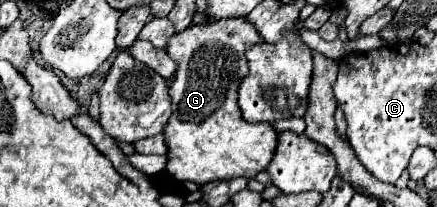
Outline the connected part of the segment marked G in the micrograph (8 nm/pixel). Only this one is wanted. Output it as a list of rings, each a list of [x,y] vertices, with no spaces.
[[[247,18],[215,20],[205,26],[195,24],[169,40],[167,54],[177,62],[177,74],[185,74],[185,80],[169,82],[173,114],[165,126],[165,142],[169,146],[165,170],[175,180],[207,184],[237,176],[255,178],[273,160],[279,132],[271,124],[245,122],[237,106],[237,86],[249,74],[245,50],[257,42],[263,42],[263,38]]]

